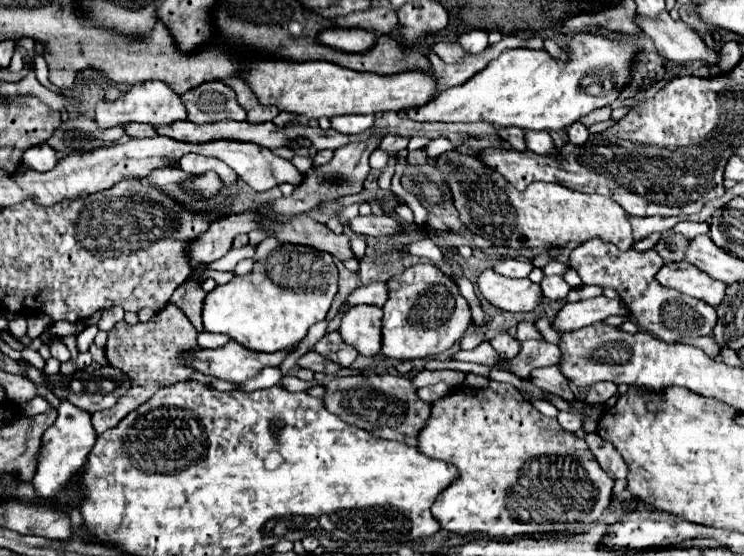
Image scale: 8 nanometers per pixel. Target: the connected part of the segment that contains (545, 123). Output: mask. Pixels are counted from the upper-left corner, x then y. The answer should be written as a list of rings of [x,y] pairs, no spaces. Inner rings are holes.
[[[576,35],[568,45],[570,61],[562,63],[546,51],[512,49],[502,53],[480,73],[458,87],[450,87],[432,103],[408,109],[404,115],[412,121],[432,123],[478,123],[486,121],[496,127],[522,127],[538,131],[562,131],[590,111],[610,105],[620,89],[628,83],[628,67],[634,49],[612,43],[600,35]],[[584,91],[598,91],[598,97]]]

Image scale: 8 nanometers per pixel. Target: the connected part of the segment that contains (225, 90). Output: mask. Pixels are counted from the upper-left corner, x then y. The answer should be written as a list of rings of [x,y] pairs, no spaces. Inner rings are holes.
[[[208,81],[182,95],[192,123],[214,123],[214,121],[244,121],[246,111],[238,107],[232,87],[222,81]]]

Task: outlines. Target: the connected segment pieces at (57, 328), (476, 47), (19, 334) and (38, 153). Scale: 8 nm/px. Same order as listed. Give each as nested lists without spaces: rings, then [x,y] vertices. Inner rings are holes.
[[[54,321],[54,323],[46,329],[46,333],[52,333],[52,335],[60,335],[60,337],[64,337],[64,335],[78,335],[82,329],[84,329],[84,323]]]
[[[468,31],[460,37],[460,45],[468,53],[482,53],[488,45],[488,33],[486,31]]]
[[[18,315],[12,321],[9,322],[8,331],[14,336],[18,341],[22,339],[22,337],[27,333],[27,319],[22,318],[23,315]]]
[[[42,143],[38,147],[30,147],[28,151],[24,151],[22,165],[34,171],[50,171],[58,165],[58,157],[56,157],[56,151],[48,143]]]

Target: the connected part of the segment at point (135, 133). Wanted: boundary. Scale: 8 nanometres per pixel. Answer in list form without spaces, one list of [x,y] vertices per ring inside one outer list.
[[[126,123],[126,135],[130,135],[130,137],[152,137],[158,133],[148,123]]]

